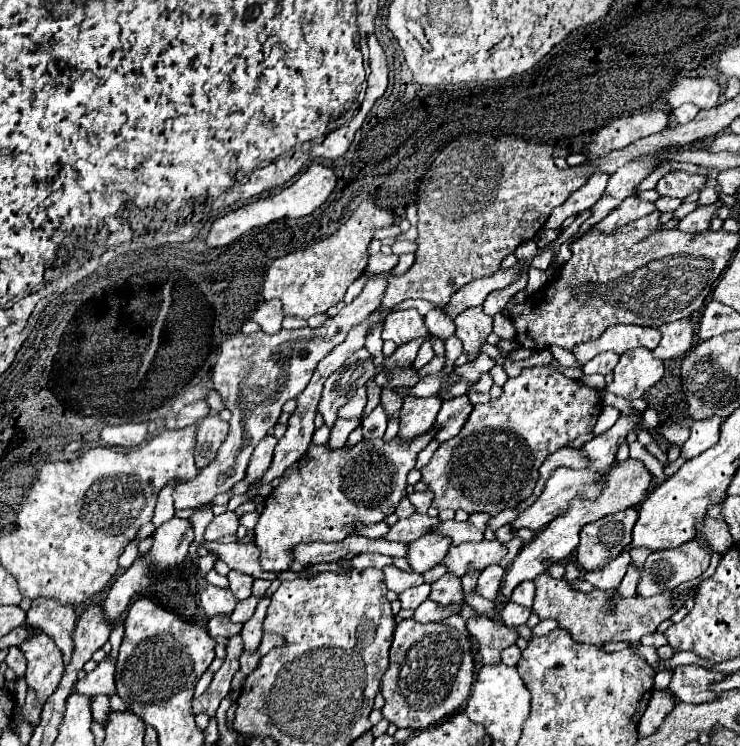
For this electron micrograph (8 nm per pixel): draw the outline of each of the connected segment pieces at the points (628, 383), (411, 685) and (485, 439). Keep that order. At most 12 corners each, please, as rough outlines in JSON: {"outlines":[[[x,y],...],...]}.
{"outlines":[[[649,349],[621,355],[605,387],[635,401],[657,385],[663,361]],[[443,623],[397,625],[383,717],[425,729],[469,697],[475,659]],[[525,367],[421,469],[437,509],[497,515],[591,433],[601,393]]]}

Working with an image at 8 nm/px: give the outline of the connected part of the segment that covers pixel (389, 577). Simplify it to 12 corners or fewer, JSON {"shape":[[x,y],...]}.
{"shape":[[383,567],[389,591],[397,595],[423,583],[423,575]]}

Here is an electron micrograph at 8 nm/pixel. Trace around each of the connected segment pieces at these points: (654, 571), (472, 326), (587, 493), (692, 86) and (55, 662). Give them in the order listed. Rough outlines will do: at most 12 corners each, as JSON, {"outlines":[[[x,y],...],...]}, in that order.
{"outlines":[[[697,541],[651,553],[637,595],[699,577],[713,549]],[[481,307],[455,317],[467,361],[475,361],[493,331]],[[559,467],[511,525],[541,531],[575,497],[597,499],[605,473]],[[677,79],[669,107],[693,103],[713,109],[721,87],[713,79]],[[39,629],[19,648],[27,685],[45,703],[65,671],[63,653]]]}

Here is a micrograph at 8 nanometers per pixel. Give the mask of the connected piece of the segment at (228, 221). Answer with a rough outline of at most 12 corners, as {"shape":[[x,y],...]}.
{"shape":[[311,163],[291,187],[217,219],[207,245],[227,245],[253,227],[311,215],[337,185]]}

